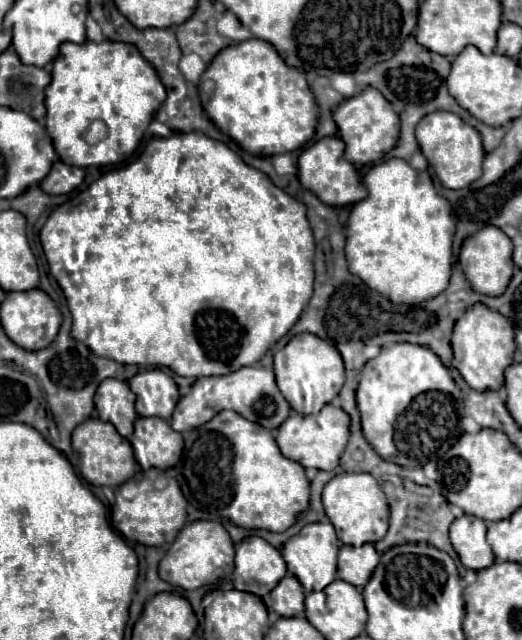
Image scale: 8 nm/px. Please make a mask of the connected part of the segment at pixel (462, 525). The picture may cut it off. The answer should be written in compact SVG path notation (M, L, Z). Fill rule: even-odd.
M463 515L451 523L449 539L463 567L479 571L493 565L495 555L485 539L485 531L483 519L473 515Z

